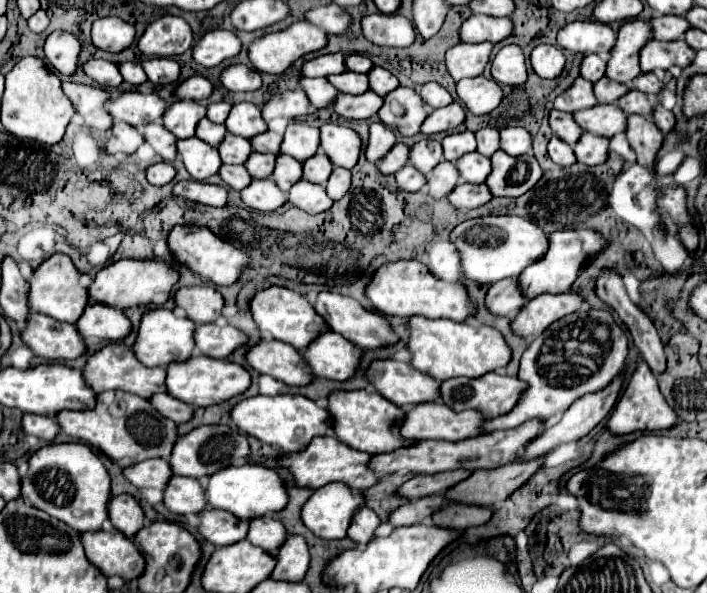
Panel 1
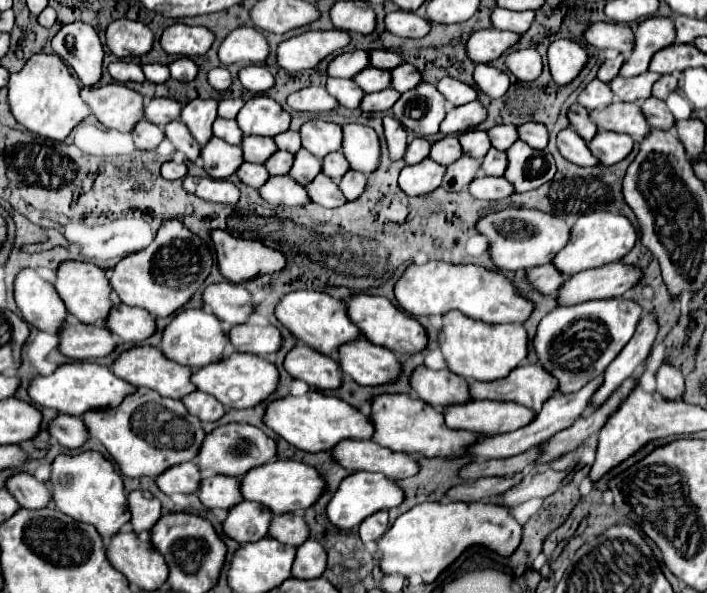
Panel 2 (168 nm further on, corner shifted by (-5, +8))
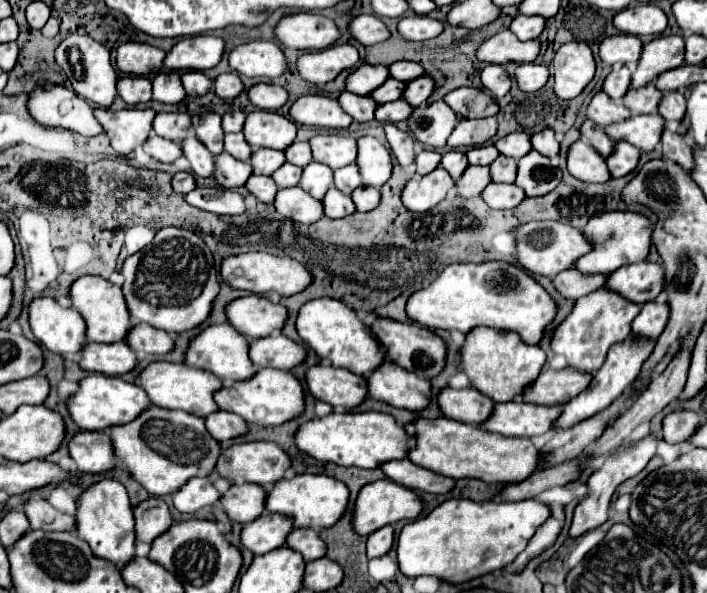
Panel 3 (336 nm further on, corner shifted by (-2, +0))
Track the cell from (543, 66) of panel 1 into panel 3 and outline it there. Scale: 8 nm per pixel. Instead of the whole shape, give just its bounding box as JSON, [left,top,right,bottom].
[554,41,596,99]

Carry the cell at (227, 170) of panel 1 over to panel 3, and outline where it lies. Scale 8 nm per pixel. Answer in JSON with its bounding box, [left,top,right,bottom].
[246,175,276,203]

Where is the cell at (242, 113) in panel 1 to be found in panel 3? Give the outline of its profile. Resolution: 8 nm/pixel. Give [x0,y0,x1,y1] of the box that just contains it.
[244,111,296,151]

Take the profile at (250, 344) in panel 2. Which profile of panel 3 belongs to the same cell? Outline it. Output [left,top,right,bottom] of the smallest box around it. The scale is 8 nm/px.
[250,335,306,369]

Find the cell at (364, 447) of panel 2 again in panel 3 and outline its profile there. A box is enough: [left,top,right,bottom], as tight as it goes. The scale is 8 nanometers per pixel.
[380,459,456,493]

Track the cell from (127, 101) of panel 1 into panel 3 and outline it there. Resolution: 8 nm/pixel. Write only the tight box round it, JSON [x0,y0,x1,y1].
[154,113,192,141]

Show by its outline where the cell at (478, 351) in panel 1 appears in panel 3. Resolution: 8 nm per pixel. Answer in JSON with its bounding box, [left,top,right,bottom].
[462,327,546,403]

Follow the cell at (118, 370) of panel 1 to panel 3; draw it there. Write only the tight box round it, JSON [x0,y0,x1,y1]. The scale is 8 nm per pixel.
[138,361,222,417]

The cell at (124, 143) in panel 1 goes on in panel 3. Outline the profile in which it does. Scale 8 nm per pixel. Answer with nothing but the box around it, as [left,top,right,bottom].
[144,135,182,163]

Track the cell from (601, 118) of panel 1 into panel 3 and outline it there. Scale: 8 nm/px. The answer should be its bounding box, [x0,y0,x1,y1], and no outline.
[606,113,664,153]

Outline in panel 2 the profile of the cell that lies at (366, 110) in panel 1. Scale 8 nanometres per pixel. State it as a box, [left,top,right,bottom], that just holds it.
[359,87,401,111]

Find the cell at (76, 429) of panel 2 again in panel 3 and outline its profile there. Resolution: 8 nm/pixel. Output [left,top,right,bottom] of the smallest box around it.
[70,431,116,473]

